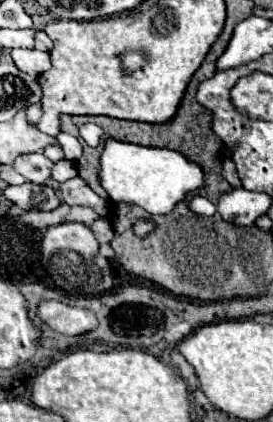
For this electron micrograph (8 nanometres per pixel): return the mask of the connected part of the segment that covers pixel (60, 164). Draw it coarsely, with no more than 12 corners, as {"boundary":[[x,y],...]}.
{"boundary":[[63,159],[53,167],[53,179],[63,183],[77,177],[73,161]]}

